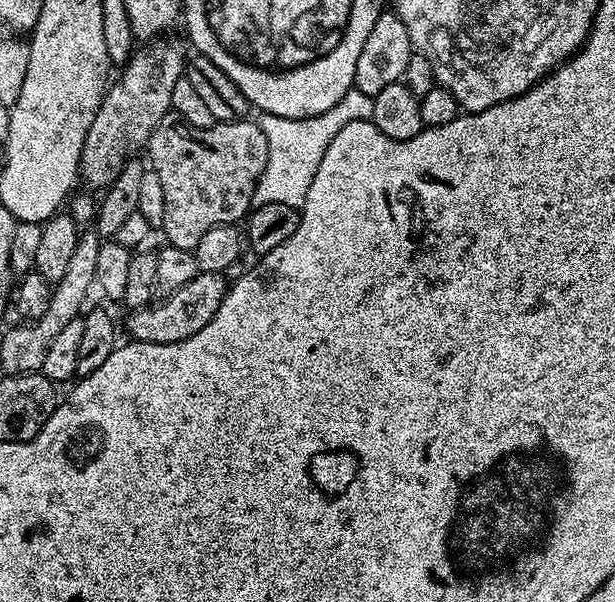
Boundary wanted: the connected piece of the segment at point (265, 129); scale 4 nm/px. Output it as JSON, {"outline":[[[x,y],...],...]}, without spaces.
{"outline":[[[353,89],[346,93],[346,97],[342,97],[342,101],[338,101],[338,105],[334,105],[334,109],[326,109],[326,113],[318,113],[314,117],[299,120],[298,127],[304,130],[301,135],[288,131],[288,127],[292,127],[294,123],[290,117],[261,114],[258,122],[262,133],[266,133],[268,156],[266,169],[252,198],[253,204],[261,207],[277,203],[297,209],[303,208],[306,193],[310,193],[310,181],[314,181],[314,173],[318,173],[318,165],[322,165],[326,149],[330,149],[330,141],[334,141],[334,137],[338,137],[338,133],[346,125],[350,125],[350,121],[371,119],[373,113],[372,96]]]}

